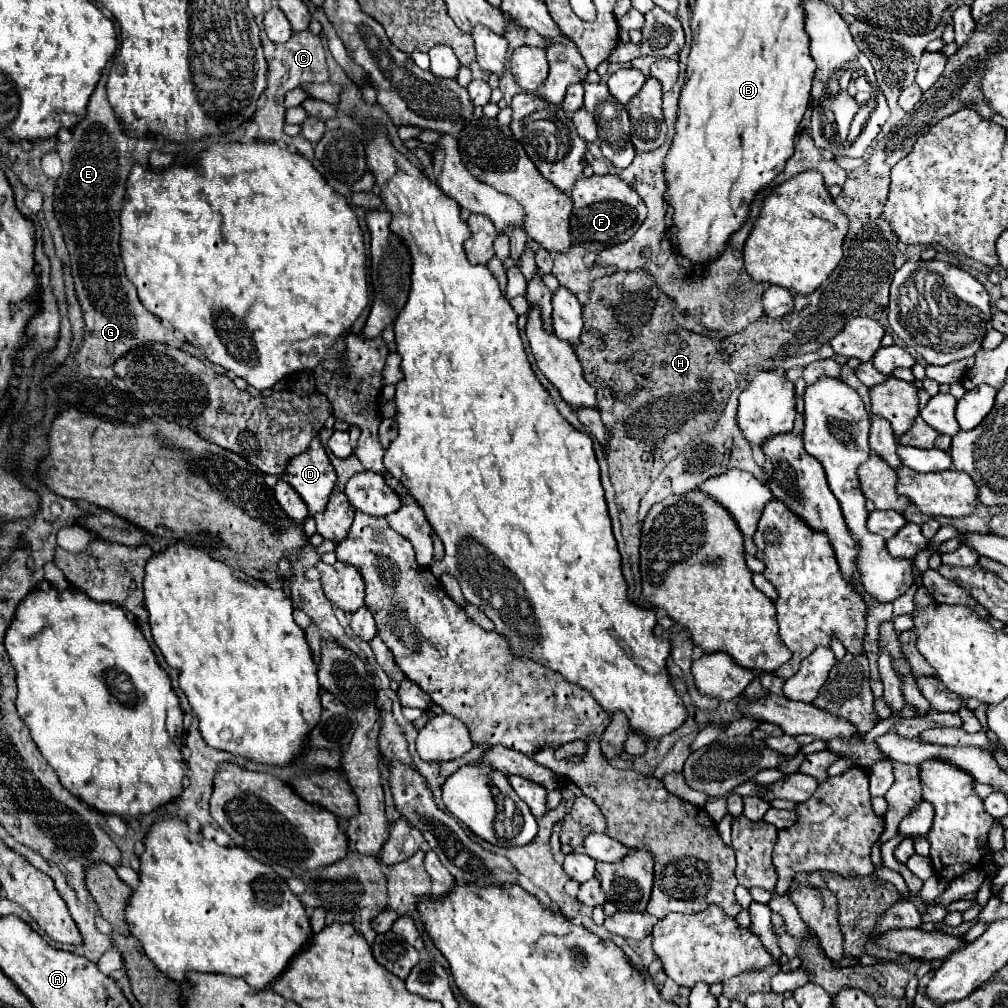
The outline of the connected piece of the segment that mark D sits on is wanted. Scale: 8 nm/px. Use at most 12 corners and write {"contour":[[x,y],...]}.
{"contour":[[312,438],[288,460],[284,478],[310,516],[324,510],[336,472]]}

